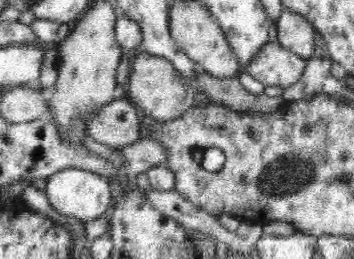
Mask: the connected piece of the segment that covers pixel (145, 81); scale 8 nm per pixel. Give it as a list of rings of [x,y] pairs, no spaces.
[[[140,53],[136,56],[133,71],[128,76],[126,93],[129,99],[141,107],[151,119],[164,122],[178,118],[195,104],[195,93],[198,89],[195,82],[181,75],[164,57]]]

